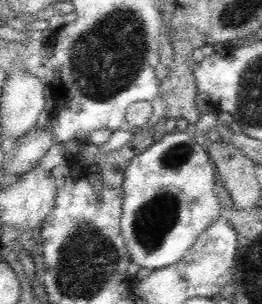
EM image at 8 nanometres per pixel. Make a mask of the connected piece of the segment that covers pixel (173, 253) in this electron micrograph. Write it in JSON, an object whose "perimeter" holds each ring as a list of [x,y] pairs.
{"perimeter":[[[167,131],[159,135],[156,141],[150,147],[147,147],[140,155],[136,155],[130,160],[126,171],[124,172],[123,184],[121,185],[122,191],[122,213],[121,213],[121,234],[127,245],[128,253],[130,254],[131,261],[139,265],[142,272],[157,271],[162,267],[171,266],[173,263],[179,261],[184,257],[184,254],[194,245],[199,235],[203,233],[206,228],[209,228],[221,216],[221,203],[219,197],[216,195],[215,189],[220,185],[217,180],[217,172],[215,165],[208,155],[205,146],[200,145],[187,131]]]}

